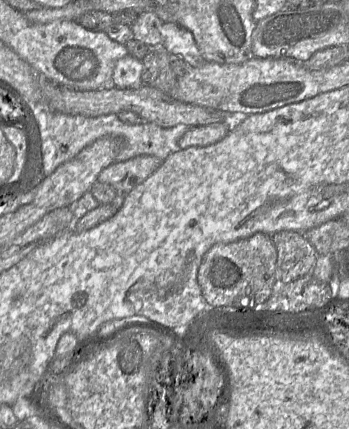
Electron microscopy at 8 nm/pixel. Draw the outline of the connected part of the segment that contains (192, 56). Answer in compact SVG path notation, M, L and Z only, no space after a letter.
M163 22L160 26L162 48L180 56L192 68L202 67L207 61L200 53L193 34L177 23Z

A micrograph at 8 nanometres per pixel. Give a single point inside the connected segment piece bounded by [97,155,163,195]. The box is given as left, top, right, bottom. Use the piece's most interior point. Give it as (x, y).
(123, 176)

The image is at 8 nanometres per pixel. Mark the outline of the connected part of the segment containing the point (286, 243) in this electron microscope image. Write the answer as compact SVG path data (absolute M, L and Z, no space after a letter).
M281 230L270 236L277 250L276 280L290 283L313 269L317 253L303 233Z

